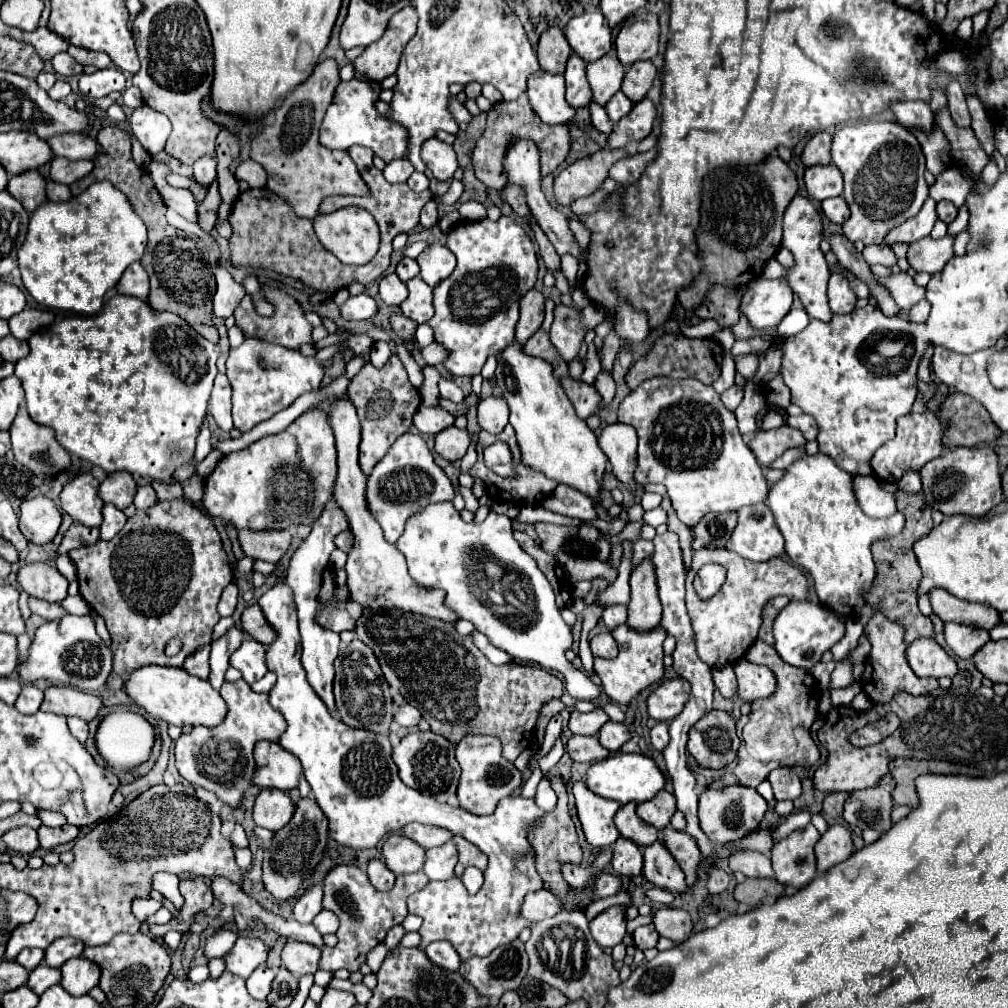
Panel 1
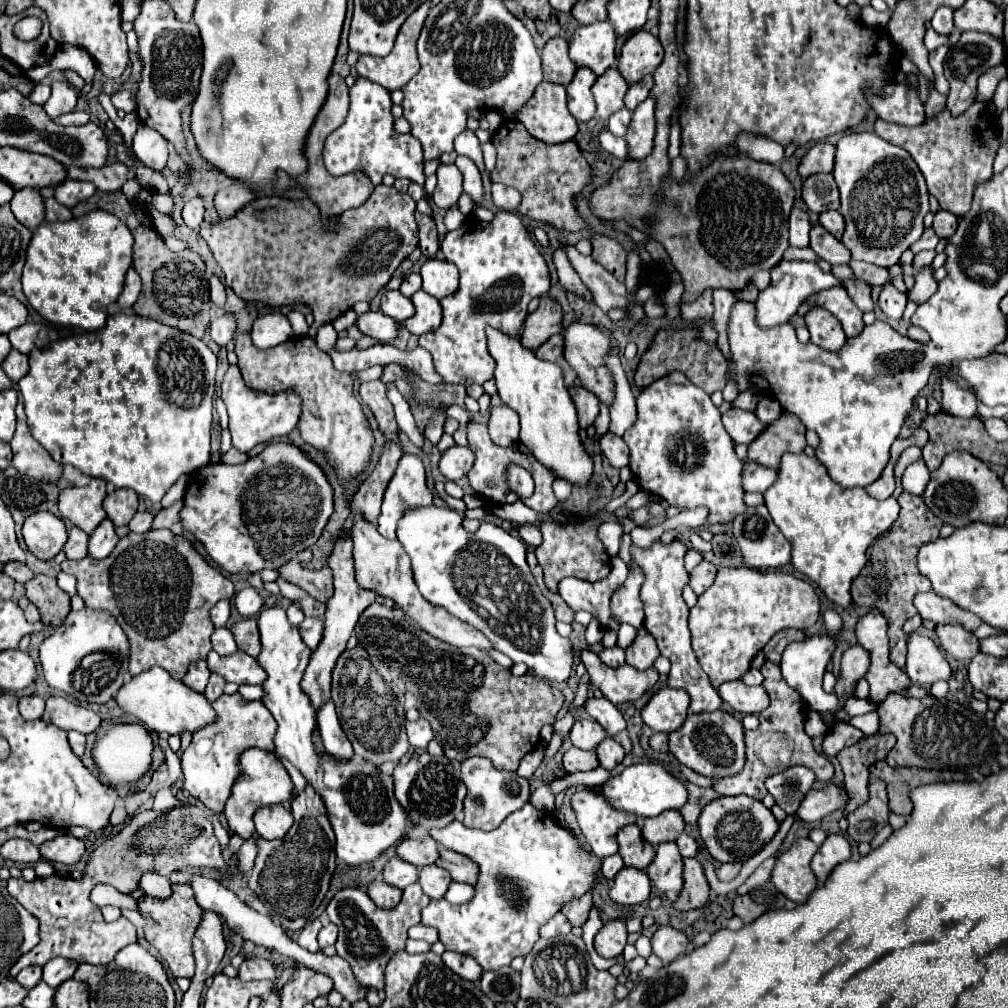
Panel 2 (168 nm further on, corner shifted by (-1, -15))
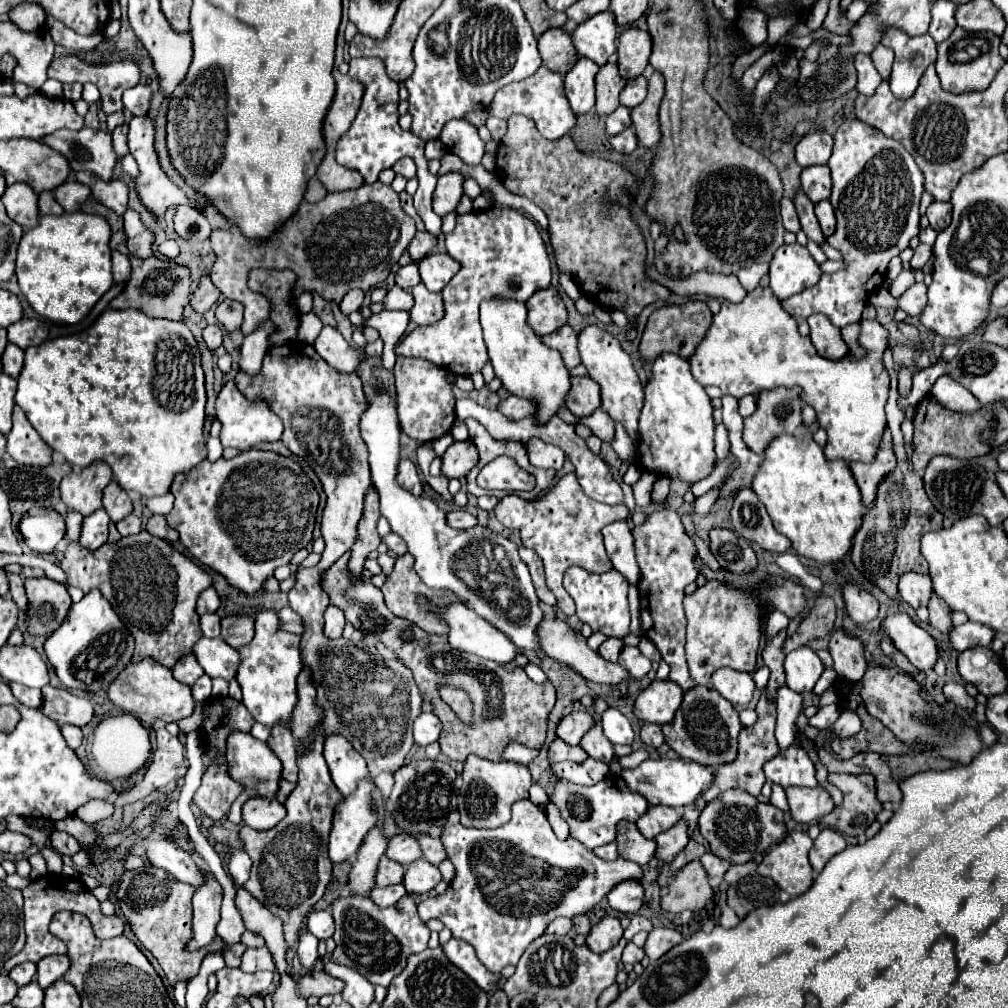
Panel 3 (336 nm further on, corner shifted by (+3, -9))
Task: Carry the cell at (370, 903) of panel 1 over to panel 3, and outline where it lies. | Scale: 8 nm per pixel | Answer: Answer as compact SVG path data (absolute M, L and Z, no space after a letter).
M348 894L336 898L330 910L336 922L336 950L332 952L332 960L358 970L374 986L388 986L392 978L404 970L406 958L414 952L422 952L430 938L430 930L420 920L410 894L400 898L400 902L390 908L378 908L370 896Z

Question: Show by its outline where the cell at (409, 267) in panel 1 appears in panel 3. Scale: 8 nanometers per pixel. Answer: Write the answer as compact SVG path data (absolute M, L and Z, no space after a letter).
M412 262L408 266L402 266L396 274L396 284L404 290L414 288L418 282L420 282L420 274L418 274L418 264L416 262Z

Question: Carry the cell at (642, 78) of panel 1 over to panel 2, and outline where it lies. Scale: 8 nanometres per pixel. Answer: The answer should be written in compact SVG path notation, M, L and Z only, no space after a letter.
M648 74L644 80L640 80L638 84L632 84L632 86L628 88L626 96L624 96L624 106L626 106L628 110L634 110L640 102L644 102L644 100L648 98L652 86L654 86L654 80L652 80L650 74Z

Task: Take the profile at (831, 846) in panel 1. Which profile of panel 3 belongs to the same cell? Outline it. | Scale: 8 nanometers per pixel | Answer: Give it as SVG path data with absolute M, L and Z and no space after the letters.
M824 828L820 832L820 836L814 840L814 846L810 850L810 864L816 872L820 872L824 868L824 864L838 852L842 852L846 848L846 840L840 832L832 830L832 828Z

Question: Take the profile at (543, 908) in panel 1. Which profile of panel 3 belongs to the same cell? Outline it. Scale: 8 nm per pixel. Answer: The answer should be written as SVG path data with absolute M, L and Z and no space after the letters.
M556 918L554 922L548 924L546 932L548 934L568 934L572 928L572 920L570 918Z

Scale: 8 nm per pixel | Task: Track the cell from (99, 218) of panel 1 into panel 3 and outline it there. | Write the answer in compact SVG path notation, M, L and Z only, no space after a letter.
M64 212L62 216L40 216L38 226L28 230L18 246L18 260L16 260L16 276L22 294L26 296L28 304L44 318L76 324L80 322L94 304L112 288L112 250L110 250L112 230L108 222L98 214L86 212Z

